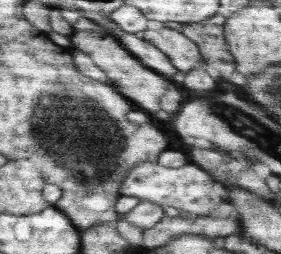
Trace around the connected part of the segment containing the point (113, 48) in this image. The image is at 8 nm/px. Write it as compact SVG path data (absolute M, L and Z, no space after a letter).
M79 31L71 35L71 43L75 45L75 49L91 55L93 63L99 67L108 77L108 83L127 97L130 101L137 101L141 107L139 109L149 109L149 111L157 111L159 109L159 99L167 91L167 87L171 85L171 81L163 79L159 73L143 67L139 63L139 59L135 59L133 55L129 55L117 39L107 35L105 31Z

